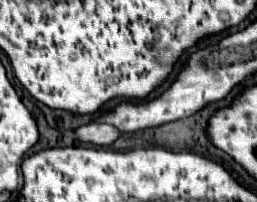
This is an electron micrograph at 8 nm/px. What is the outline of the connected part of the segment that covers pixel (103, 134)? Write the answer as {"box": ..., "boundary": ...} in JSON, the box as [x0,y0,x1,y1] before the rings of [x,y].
{"box":[75,122,119,146],"boundary":[[[89,122],[89,124],[75,128],[75,136],[79,142],[89,142],[89,144],[97,144],[97,146],[111,146],[117,140],[119,132],[109,124],[105,126],[105,124]]]}

